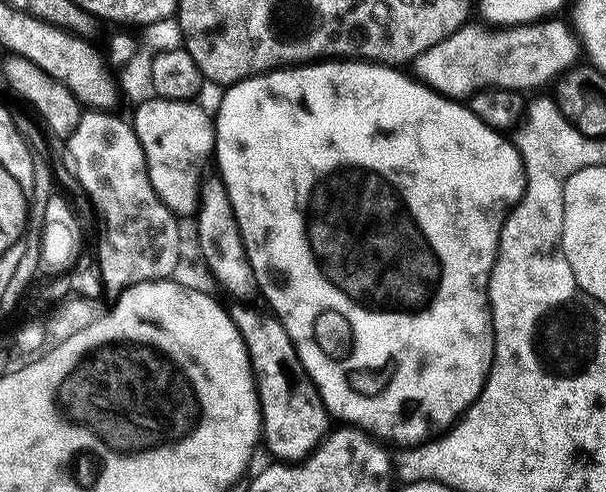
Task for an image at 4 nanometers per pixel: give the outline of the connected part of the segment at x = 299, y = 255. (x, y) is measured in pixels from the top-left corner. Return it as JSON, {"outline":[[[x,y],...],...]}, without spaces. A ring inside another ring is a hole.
{"outline":[[[314,60],[304,64],[294,64],[276,70],[269,70],[265,74],[256,74],[254,78],[245,78],[235,83],[224,91],[221,103],[215,110],[215,159],[216,169],[227,188],[227,196],[231,200],[231,208],[235,220],[239,224],[239,232],[243,240],[243,248],[247,252],[247,260],[253,269],[253,281],[256,289],[261,289],[263,297],[269,301],[268,309],[287,328],[287,336],[291,336],[291,344],[295,344],[295,352],[299,352],[299,360],[305,371],[311,376],[311,380],[317,385],[319,396],[323,400],[326,410],[334,419],[342,418],[342,423],[353,428],[360,428],[373,435],[382,443],[394,442],[397,448],[416,446],[419,442],[427,442],[430,438],[440,435],[449,429],[465,410],[481,394],[485,387],[485,381],[489,375],[489,369],[493,363],[493,313],[489,310],[489,274],[497,259],[497,245],[505,218],[510,210],[517,205],[521,193],[525,191],[525,165],[521,163],[521,157],[517,147],[504,133],[493,130],[479,116],[475,116],[469,110],[468,105],[460,101],[445,97],[432,90],[429,85],[411,76],[404,74],[404,69],[378,64],[368,60]]]}

